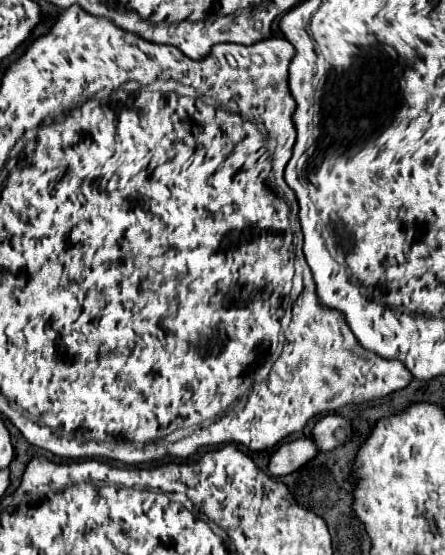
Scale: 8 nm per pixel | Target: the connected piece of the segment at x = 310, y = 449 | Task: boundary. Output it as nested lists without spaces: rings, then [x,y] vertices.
[[[299,438],[291,442],[283,442],[269,458],[269,474],[271,476],[287,476],[301,468],[307,460],[317,454],[317,448],[311,438]]]

